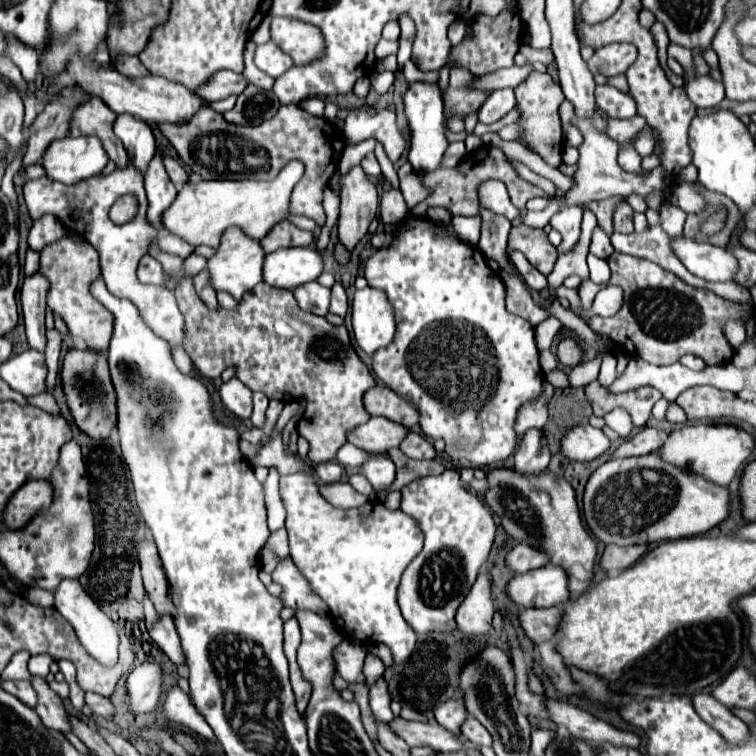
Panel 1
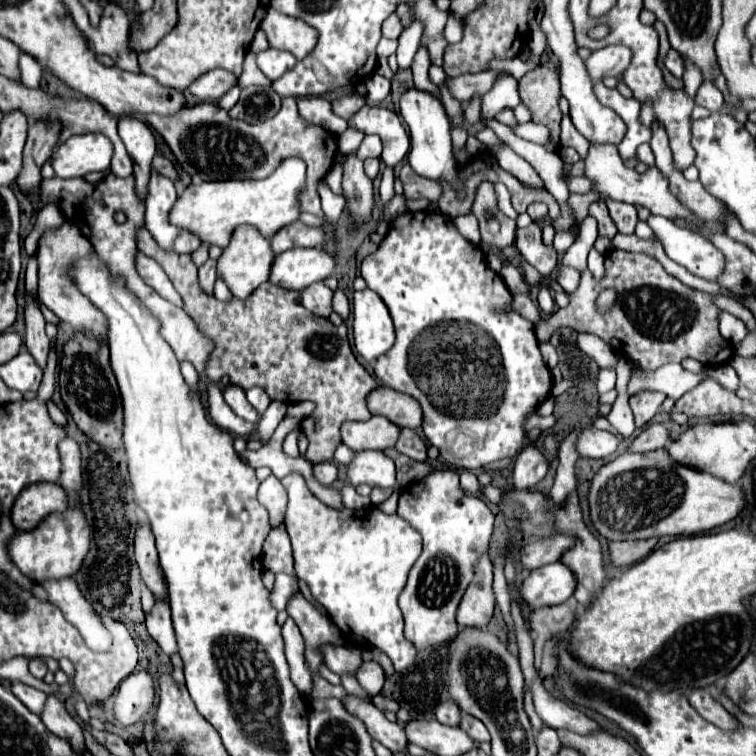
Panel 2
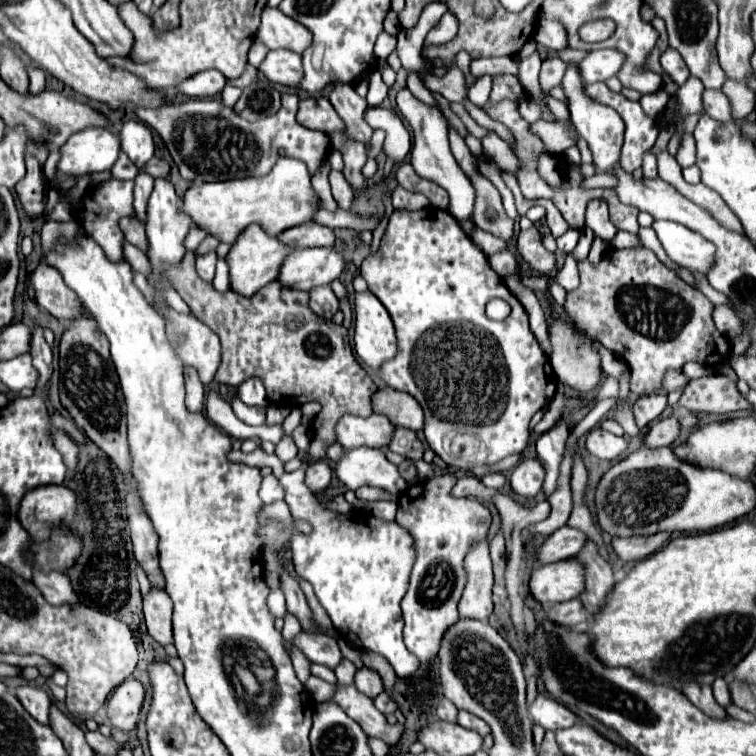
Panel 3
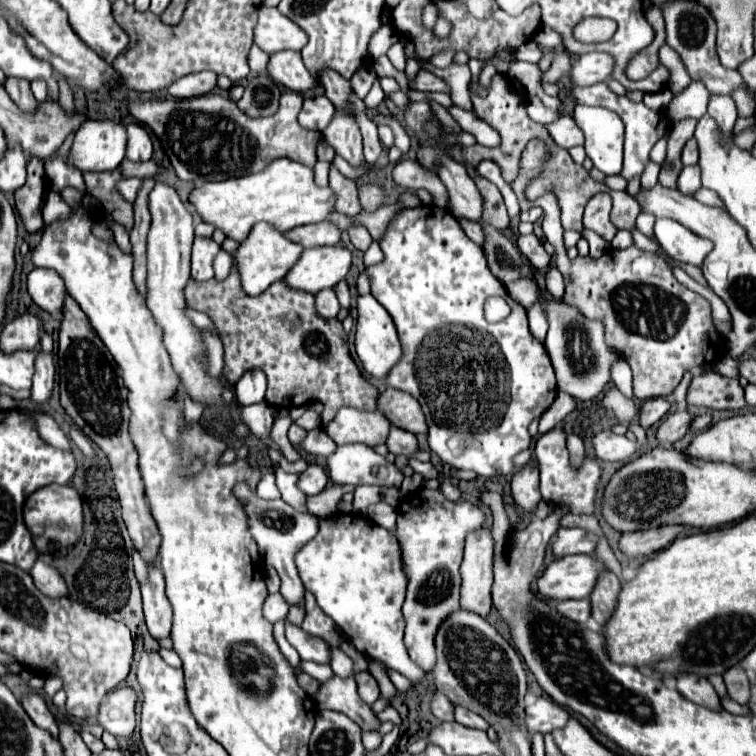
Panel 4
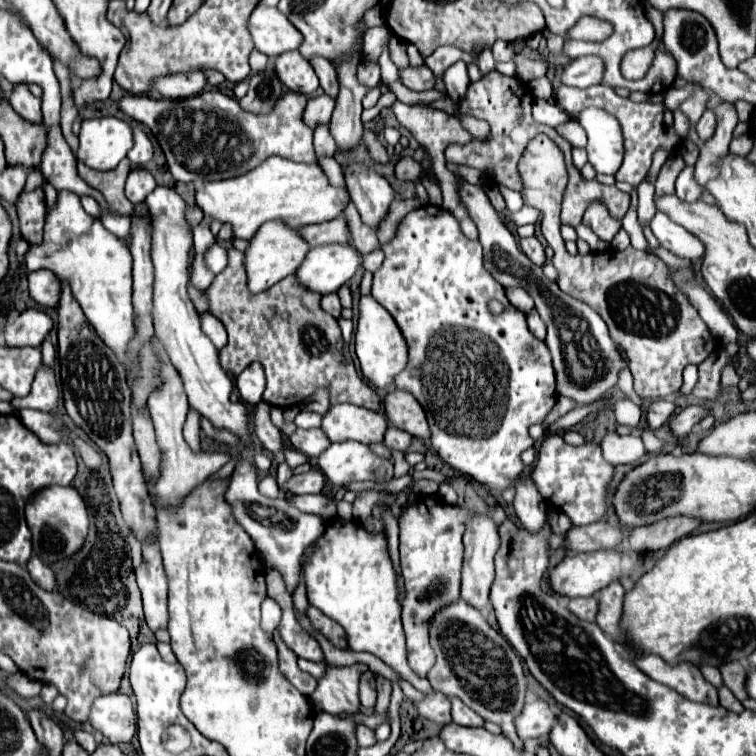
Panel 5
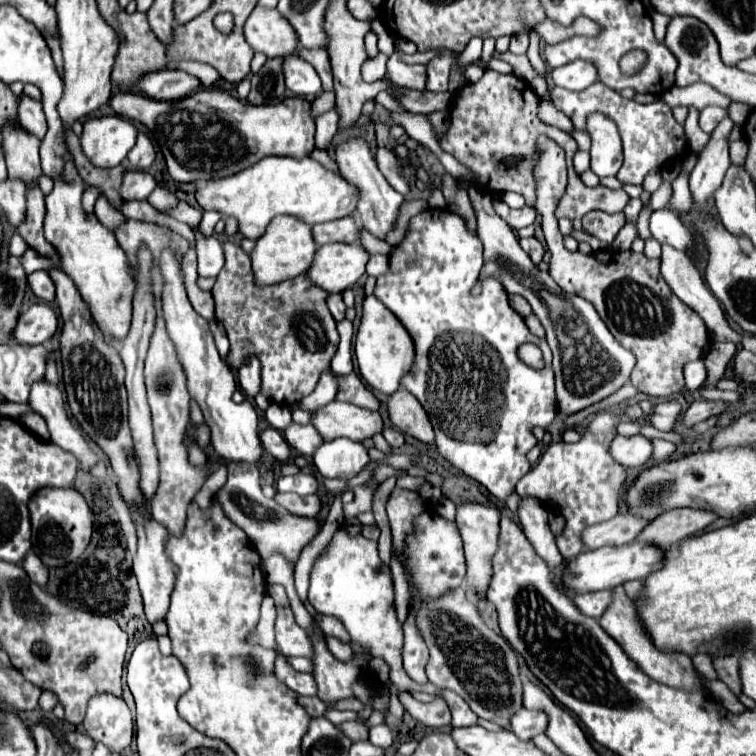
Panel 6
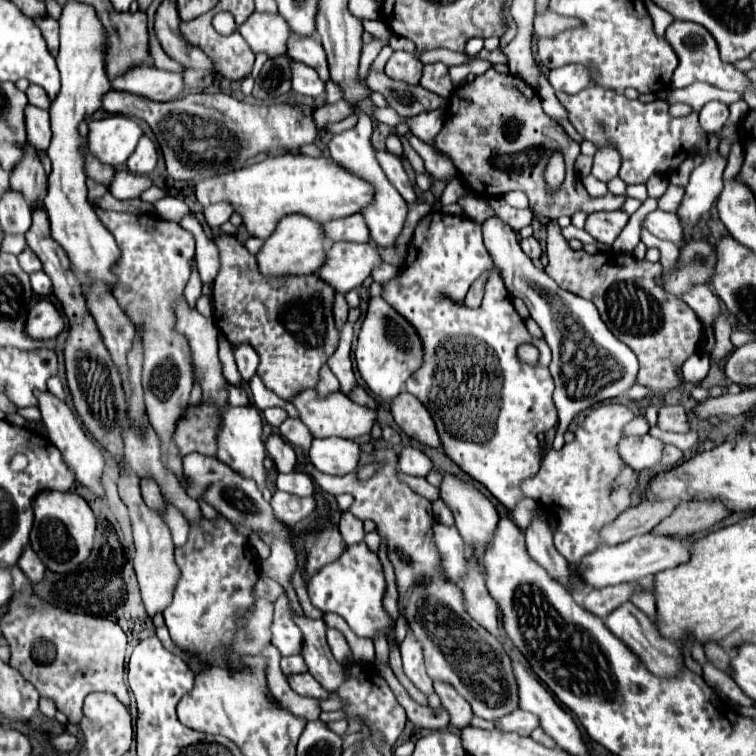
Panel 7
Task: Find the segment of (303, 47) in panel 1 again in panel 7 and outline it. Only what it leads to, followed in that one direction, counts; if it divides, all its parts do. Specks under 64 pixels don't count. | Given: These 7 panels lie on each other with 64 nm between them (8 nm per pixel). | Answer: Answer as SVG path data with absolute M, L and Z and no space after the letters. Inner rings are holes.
M254 12L238 30L254 54L264 52L270 58L286 54L286 40L290 38L290 26L280 14Z

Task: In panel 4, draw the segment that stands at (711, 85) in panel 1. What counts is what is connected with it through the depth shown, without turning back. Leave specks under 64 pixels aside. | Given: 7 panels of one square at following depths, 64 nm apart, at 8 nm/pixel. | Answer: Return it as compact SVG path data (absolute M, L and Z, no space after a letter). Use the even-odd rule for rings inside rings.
M710 94L708 114L718 122L720 130L722 130L724 134L730 134L730 132L732 132L734 122L736 122L736 118L738 118L734 100L732 100L730 96L714 96L714 94Z

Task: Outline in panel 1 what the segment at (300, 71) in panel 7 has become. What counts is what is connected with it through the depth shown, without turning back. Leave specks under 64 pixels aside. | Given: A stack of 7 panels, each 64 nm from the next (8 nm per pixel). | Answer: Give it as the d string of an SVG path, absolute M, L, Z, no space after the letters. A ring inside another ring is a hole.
M272 40L266 44L256 46L256 54L254 54L254 64L266 72L272 78L282 76L288 68L292 68L292 60L290 56L286 56Z

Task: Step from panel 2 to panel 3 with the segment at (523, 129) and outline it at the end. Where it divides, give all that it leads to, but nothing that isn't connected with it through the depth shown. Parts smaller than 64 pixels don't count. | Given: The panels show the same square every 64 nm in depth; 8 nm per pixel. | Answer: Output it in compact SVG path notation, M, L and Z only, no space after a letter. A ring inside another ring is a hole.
M536 120L530 124L530 132L542 140L542 144L548 146L552 154L562 154L566 148L570 148L574 142L574 128L566 126L564 122L544 122Z

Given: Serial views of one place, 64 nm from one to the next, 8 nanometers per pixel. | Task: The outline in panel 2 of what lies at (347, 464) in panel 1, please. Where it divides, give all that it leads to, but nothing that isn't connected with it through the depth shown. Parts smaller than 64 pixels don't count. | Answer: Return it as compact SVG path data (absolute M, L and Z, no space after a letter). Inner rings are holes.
M340 444L338 448L336 448L336 452L334 452L334 462L338 462L338 464L350 464L350 460L354 458L354 450L352 448L348 448L346 444Z

